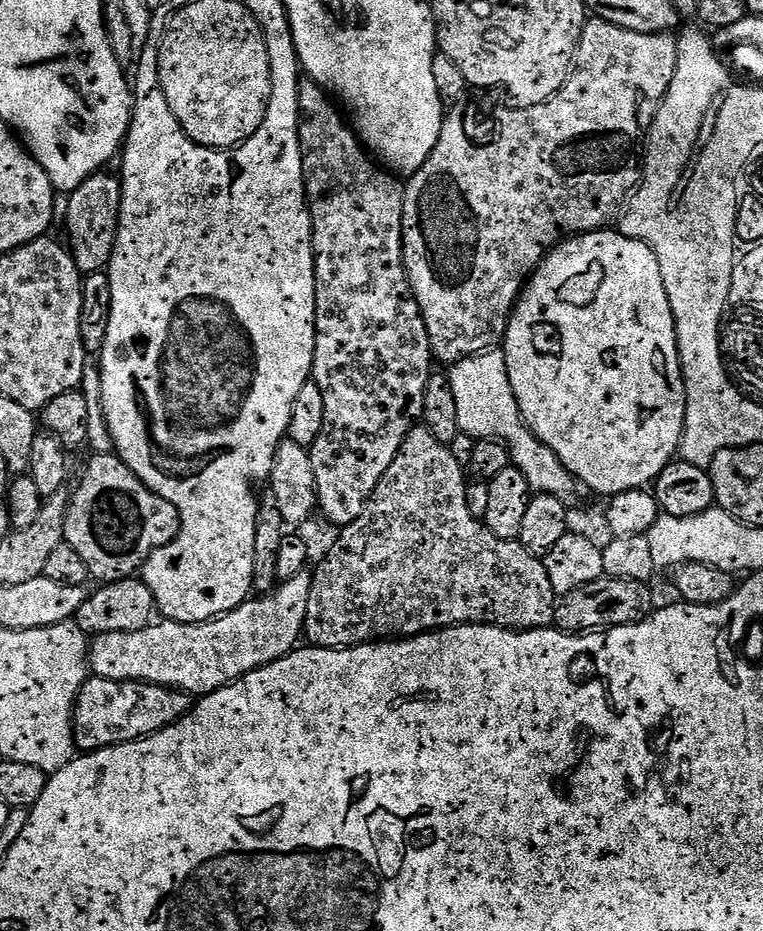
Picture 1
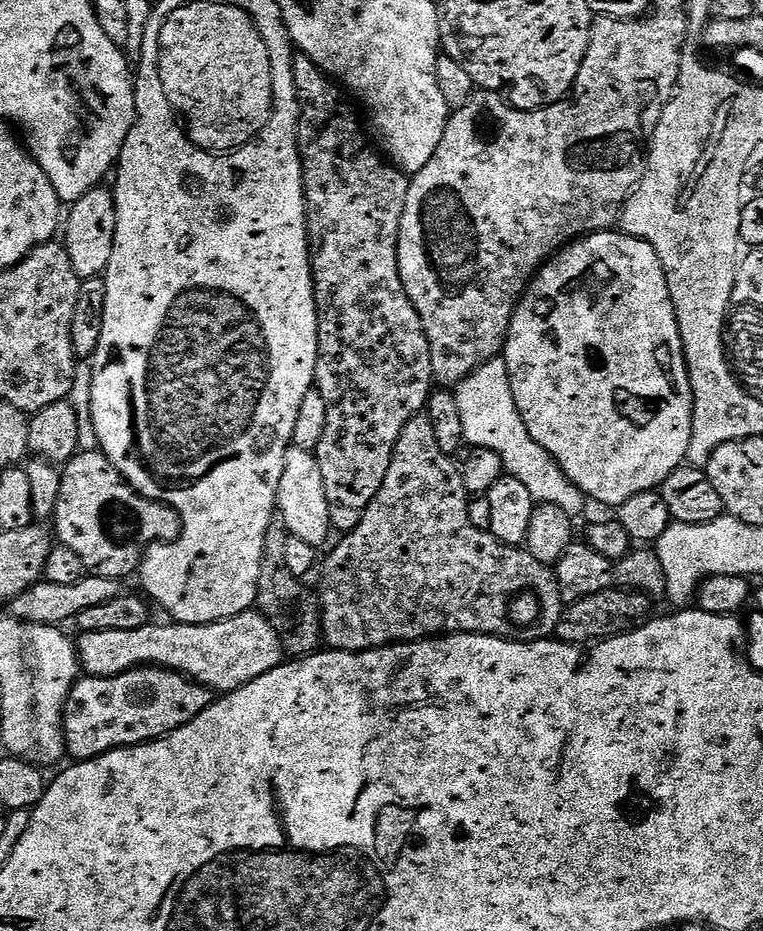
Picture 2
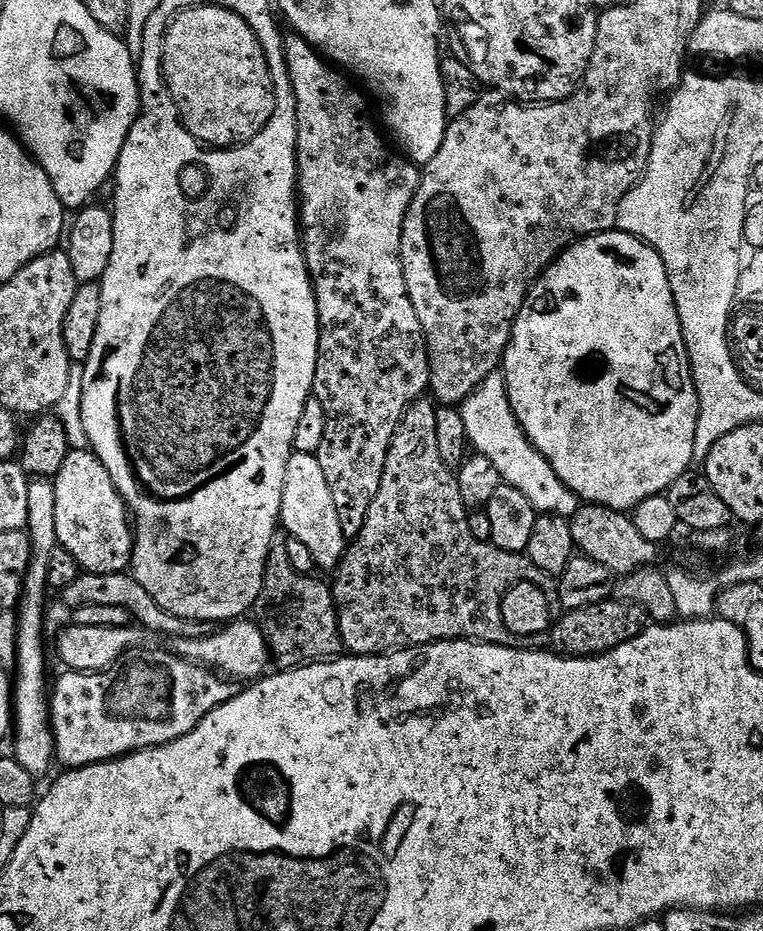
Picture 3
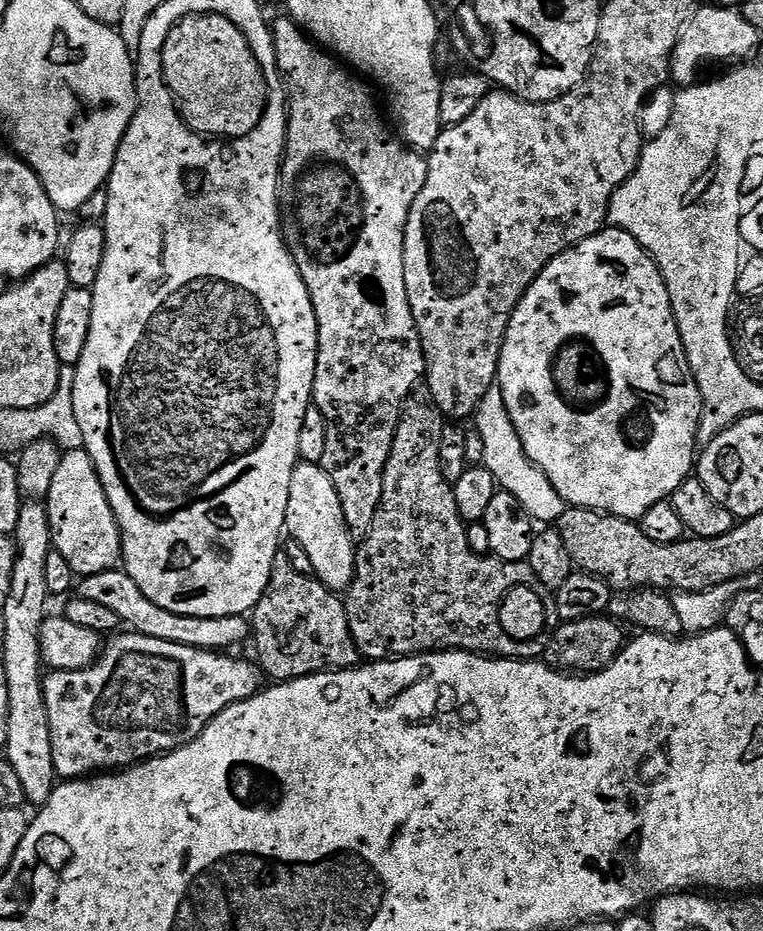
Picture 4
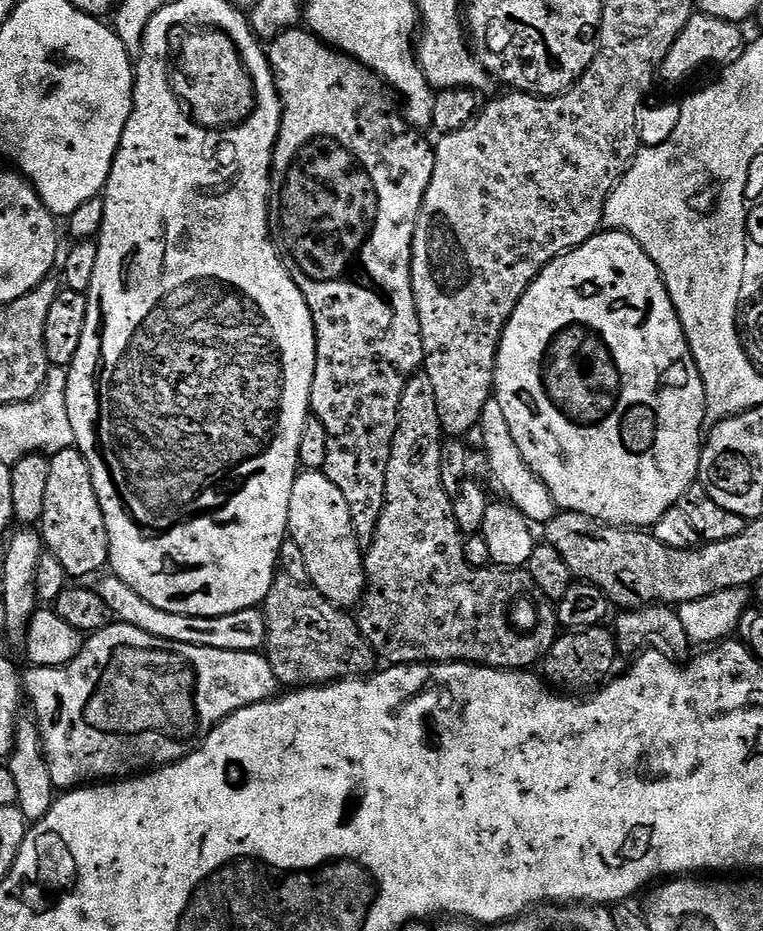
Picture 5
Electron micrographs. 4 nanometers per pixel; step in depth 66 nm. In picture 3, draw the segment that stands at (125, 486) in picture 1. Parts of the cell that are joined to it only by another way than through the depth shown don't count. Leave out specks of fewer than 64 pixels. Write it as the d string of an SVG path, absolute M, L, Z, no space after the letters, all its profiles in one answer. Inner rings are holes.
M88 448L69 451L62 470L54 477L55 509L59 547L74 554L74 562L84 572L118 574L128 572L132 563L134 524L128 505L114 486L114 478Z

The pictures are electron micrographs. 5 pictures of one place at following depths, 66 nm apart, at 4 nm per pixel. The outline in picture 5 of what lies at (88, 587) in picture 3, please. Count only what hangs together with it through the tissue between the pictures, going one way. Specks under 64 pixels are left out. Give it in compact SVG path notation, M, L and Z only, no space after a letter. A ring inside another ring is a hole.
M101 575L95 581L94 587L102 602L106 602L106 606L119 623L138 626L138 630L146 630L146 634L154 634L154 638L166 638L166 642L182 642L190 646L206 646L214 650L258 652L263 649L264 639L268 636L264 613L259 607L238 610L234 614L225 616L170 614L166 610L158 610L158 606L150 606L150 602L146 602L142 594L130 590L130 586L126 586L126 582L122 582L122 578L117 576Z

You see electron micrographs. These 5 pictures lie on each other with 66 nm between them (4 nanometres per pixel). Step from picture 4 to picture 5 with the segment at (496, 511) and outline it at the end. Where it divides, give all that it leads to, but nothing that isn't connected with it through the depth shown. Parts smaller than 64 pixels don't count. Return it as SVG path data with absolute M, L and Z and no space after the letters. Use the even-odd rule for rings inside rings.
M494 398L484 407L478 428L479 431L484 431L484 452L488 455L488 468L492 471L497 486L504 491L505 498L513 504L489 503L486 519L482 522L478 534L486 538L486 547L490 549L490 558L495 567L523 569L530 562L530 554L534 554L538 543L538 537L532 533L528 520L533 520L540 526L547 526L550 518L556 516L558 509L542 478L538 478L534 470L530 470L518 446L514 446L514 434L510 434L510 426L506 426L502 406L498 406Z

